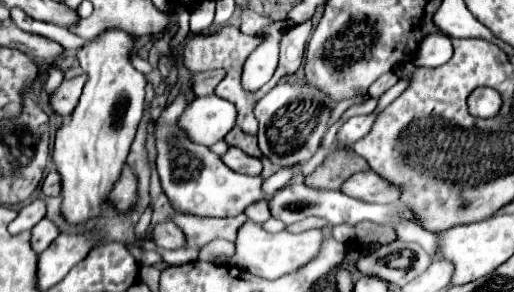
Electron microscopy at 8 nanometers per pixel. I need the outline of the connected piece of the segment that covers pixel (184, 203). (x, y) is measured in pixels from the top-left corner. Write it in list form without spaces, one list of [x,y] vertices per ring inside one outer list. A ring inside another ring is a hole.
[[[184,94],[174,98],[156,120],[154,140],[158,148],[156,168],[160,174],[162,188],[170,198],[176,212],[198,214],[198,216],[226,216],[226,206],[218,200],[234,200],[234,214],[242,214],[248,204],[264,198],[260,184],[262,176],[244,176],[236,174],[220,160],[218,154],[212,154],[206,146],[198,146],[186,138],[186,134],[176,126],[178,116],[184,112],[188,100]],[[214,188],[220,188],[218,194],[212,194]]]

